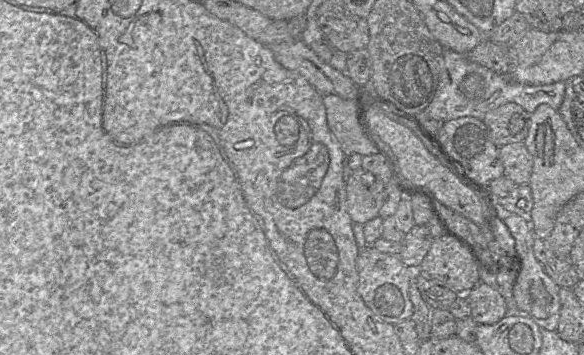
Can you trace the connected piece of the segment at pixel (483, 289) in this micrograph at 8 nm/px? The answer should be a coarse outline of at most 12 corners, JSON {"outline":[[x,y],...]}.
{"outline":[[484,282],[464,295],[477,324],[507,315],[503,296]]}

